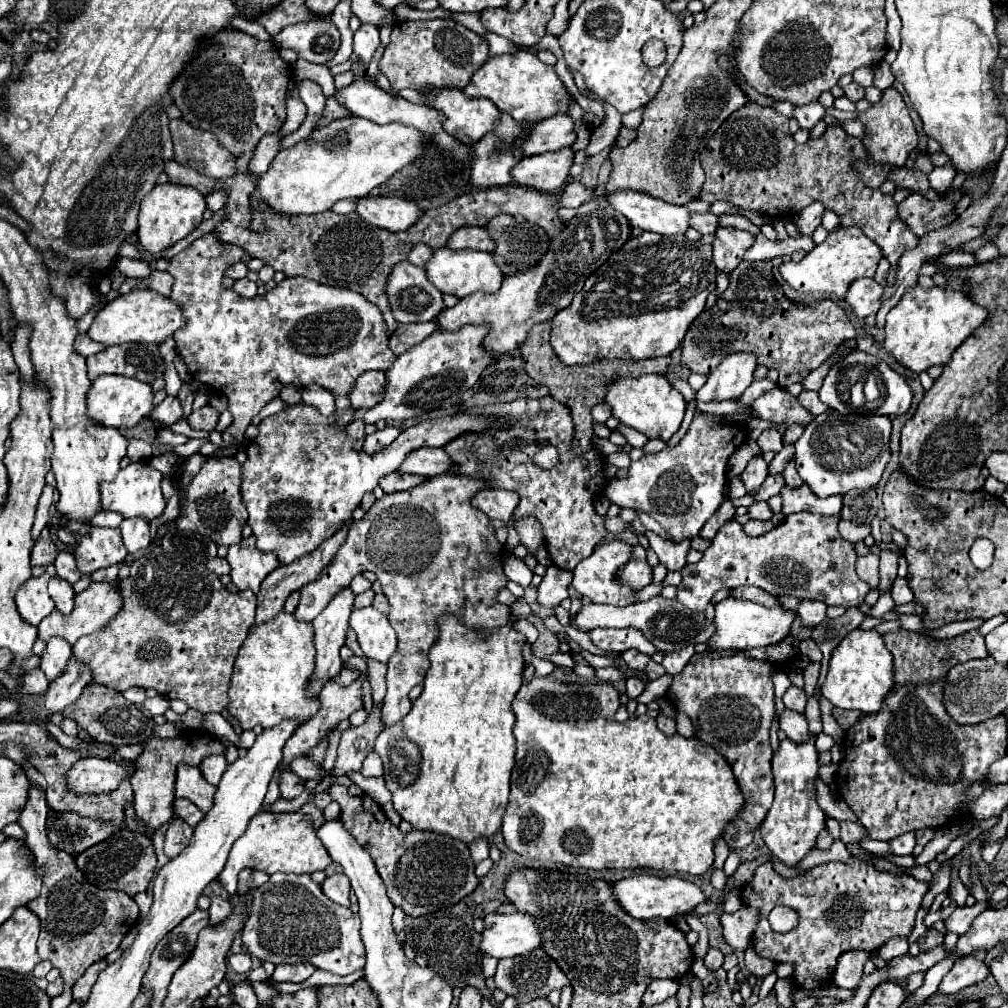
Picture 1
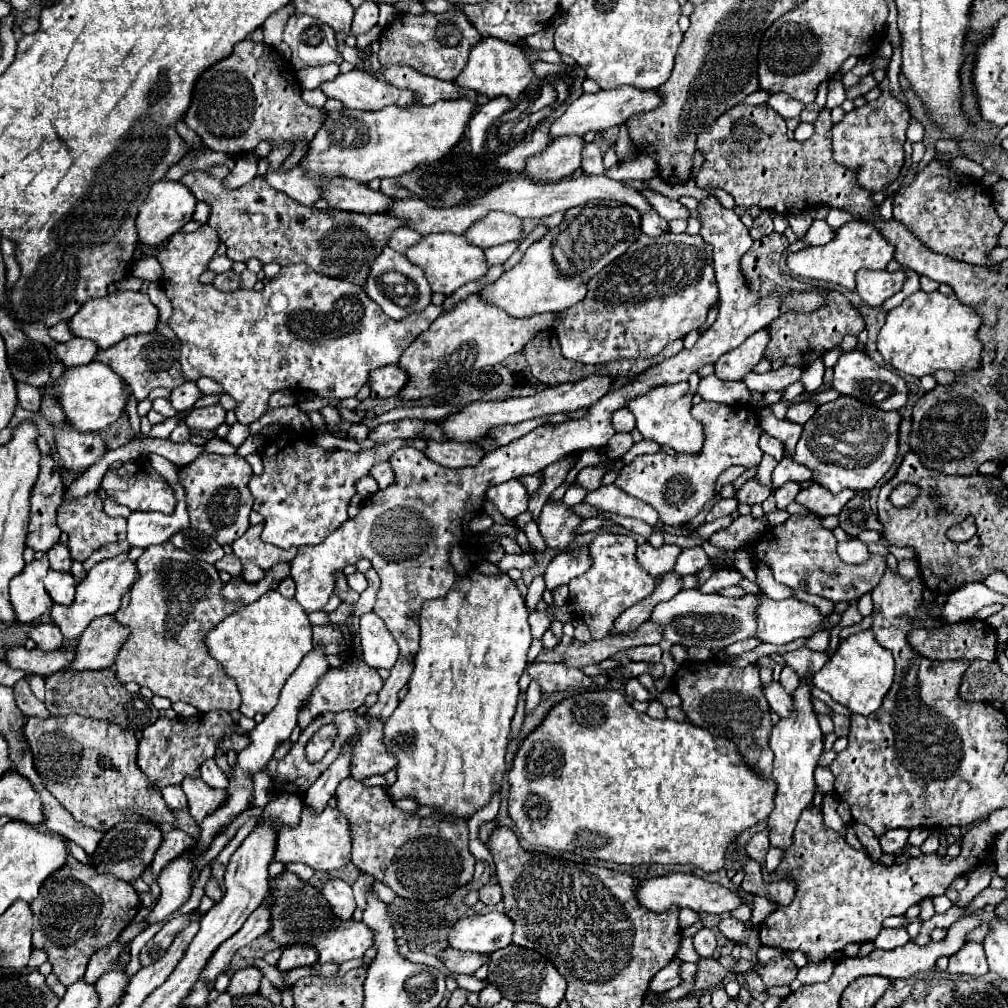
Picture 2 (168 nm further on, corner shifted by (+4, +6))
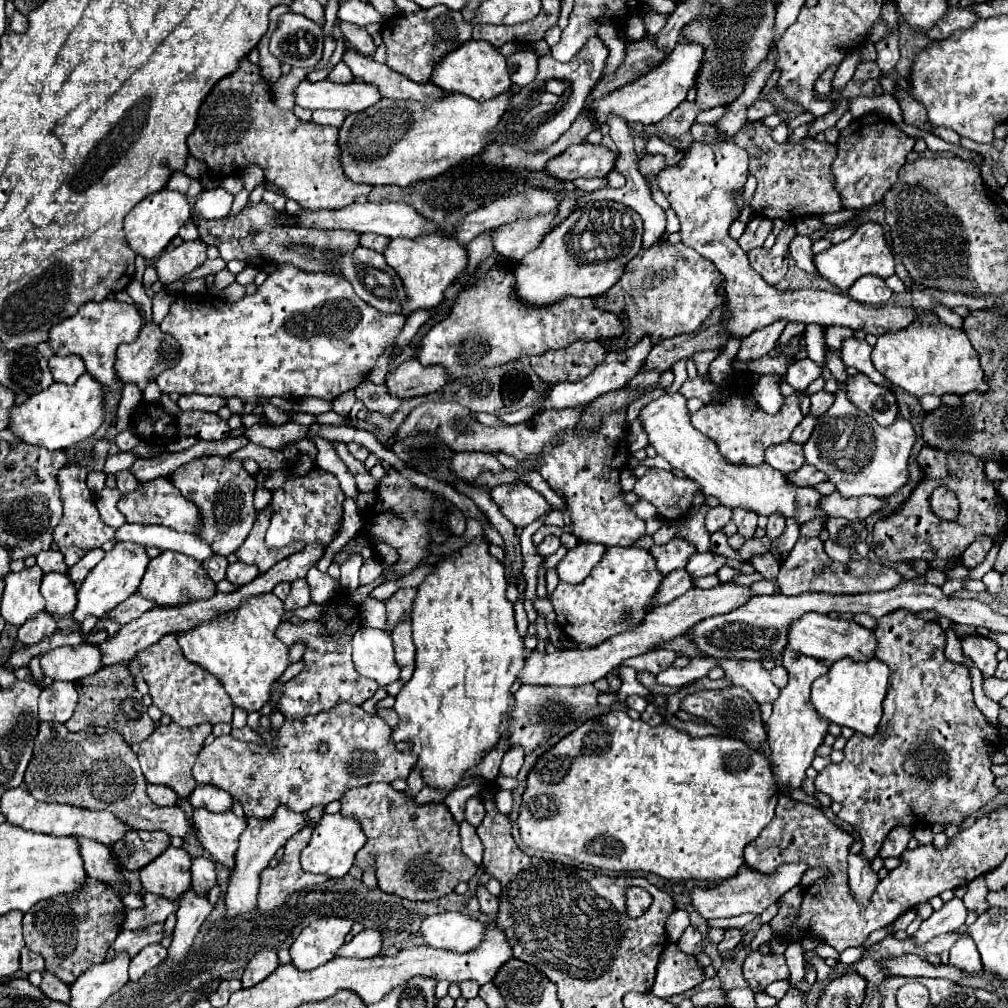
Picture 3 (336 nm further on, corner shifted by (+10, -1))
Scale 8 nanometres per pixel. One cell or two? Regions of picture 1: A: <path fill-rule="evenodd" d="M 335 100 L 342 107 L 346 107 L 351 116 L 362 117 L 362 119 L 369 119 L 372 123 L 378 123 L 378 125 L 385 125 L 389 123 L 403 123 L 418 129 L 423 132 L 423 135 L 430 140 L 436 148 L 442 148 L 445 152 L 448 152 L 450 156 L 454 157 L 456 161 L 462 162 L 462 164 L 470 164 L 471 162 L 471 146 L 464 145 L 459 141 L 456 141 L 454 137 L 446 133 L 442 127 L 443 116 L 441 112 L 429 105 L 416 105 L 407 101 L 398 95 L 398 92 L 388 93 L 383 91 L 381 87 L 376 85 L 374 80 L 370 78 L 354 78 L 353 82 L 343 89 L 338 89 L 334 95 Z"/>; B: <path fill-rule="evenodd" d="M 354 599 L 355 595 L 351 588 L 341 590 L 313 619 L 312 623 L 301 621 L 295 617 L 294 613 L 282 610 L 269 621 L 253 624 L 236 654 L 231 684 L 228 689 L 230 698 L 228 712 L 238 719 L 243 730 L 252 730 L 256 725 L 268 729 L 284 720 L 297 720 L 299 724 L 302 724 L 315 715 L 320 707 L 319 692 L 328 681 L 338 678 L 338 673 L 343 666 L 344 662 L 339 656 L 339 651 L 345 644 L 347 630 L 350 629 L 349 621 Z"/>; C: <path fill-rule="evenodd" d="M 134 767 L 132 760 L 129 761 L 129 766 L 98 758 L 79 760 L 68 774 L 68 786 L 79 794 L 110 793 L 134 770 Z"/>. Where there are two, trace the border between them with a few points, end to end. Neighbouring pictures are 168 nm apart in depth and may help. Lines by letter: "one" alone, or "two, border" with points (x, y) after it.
A: one
B: two, border (312, 623), (314, 667), (308, 678), (305, 694), (310, 698), (317, 698)
C: one

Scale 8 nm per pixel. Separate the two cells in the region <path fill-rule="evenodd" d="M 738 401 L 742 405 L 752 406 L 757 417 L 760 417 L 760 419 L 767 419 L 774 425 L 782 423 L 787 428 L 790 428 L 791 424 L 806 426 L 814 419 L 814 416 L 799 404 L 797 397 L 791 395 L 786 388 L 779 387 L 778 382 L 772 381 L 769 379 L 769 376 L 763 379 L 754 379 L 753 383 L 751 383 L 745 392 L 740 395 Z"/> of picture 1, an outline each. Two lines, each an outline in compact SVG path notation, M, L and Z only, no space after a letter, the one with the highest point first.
M769 376L763 379L754 379L753 383L747 387L745 392L740 395L739 402L742 405L752 406L752 402L772 389L779 388L777 381L772 381Z
M775 388L752 402L757 417L767 419L774 425L784 424L790 428L791 424L809 425L814 416L799 404L797 397L791 395L786 388Z

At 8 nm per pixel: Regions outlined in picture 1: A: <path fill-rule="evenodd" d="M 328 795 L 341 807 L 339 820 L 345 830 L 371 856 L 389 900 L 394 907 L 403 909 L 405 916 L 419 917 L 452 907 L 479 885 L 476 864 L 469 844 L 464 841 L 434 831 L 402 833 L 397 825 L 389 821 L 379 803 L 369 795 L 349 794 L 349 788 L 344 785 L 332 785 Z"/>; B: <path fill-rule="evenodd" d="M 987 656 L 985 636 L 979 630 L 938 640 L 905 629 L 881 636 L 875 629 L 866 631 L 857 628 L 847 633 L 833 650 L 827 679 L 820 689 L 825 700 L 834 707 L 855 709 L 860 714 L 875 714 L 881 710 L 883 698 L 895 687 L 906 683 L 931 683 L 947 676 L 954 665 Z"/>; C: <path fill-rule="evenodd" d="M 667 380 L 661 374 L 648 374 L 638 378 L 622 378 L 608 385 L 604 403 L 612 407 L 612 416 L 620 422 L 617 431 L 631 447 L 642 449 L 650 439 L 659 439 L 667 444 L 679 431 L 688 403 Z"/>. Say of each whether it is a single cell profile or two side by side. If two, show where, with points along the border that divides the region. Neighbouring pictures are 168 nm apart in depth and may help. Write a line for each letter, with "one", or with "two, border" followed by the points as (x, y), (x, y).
A: one
B: two, border (882, 636), (886, 649), (892, 657), (895, 686)
C: two, border (620, 422), (622, 421), (628, 426), (639, 430), (648, 439)

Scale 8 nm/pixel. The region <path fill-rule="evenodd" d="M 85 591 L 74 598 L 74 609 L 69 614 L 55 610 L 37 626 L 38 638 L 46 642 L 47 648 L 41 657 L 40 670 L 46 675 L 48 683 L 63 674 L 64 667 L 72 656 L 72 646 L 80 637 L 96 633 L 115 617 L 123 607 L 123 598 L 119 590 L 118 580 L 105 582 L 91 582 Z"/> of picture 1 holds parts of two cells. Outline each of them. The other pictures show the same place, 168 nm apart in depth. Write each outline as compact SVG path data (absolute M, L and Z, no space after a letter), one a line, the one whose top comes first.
M118 580L111 581L111 583L96 583L93 581L90 584L85 591L74 598L74 609L71 613L63 614L55 608L45 619L41 620L41 623L37 626L38 638L47 642L51 640L51 637L61 637L73 646L80 637L103 629L109 620L121 611L123 598L119 590Z
M51 637L41 657L40 670L46 675L48 683L63 674L64 667L72 656L72 646L61 637Z

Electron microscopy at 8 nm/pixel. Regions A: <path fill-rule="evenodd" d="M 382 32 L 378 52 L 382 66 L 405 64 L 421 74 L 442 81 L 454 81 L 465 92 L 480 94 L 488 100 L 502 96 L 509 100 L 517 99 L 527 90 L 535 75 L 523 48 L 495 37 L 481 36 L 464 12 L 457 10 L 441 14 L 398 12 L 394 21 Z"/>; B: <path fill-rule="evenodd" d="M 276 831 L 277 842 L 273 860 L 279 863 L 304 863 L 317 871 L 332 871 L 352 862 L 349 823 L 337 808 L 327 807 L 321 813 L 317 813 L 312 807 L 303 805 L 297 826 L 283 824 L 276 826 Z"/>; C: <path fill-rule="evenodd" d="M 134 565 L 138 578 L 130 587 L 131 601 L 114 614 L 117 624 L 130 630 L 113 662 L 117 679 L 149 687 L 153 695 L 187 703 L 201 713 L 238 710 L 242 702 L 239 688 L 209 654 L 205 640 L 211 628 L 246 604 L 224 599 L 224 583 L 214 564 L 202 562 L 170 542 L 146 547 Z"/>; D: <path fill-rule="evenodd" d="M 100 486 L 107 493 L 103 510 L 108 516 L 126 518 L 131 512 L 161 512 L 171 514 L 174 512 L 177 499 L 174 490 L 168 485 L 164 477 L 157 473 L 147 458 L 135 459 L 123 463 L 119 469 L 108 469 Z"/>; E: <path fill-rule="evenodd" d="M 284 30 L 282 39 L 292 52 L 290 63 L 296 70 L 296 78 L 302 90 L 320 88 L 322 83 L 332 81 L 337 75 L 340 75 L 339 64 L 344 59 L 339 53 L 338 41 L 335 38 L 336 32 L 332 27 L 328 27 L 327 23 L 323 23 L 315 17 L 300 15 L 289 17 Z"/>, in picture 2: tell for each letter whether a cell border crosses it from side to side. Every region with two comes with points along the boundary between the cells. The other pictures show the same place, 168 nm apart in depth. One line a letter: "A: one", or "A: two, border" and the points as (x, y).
A: two, border (482, 36), (479, 42), (469, 51), (467, 62), (456, 76), (456, 81)
B: one
C: one
D: two, border (107, 496), (124, 504), (132, 511)
E: two, border (338, 64), (336, 62), (328, 62), (296, 70)

